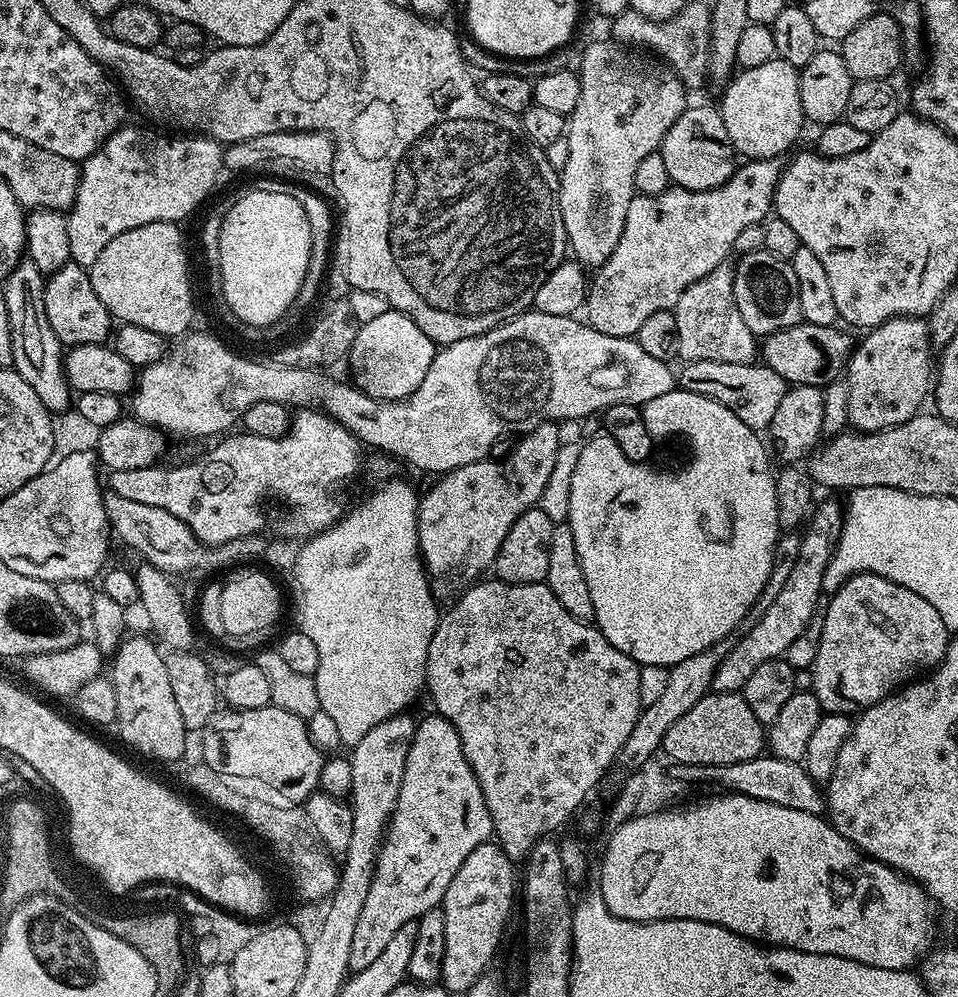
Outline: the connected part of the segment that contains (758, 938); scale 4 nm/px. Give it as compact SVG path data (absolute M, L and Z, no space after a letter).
M720 794L724 796L712 796L709 800L704 800L701 804L692 804L689 808L683 806L667 807L663 811L646 813L644 816L631 817L624 825L618 827L617 832L610 837L607 837L604 848L604 861L600 864L600 884L598 891L602 894L602 898L606 902L606 906L610 910L610 914L614 914L618 918L626 918L634 922L650 922L651 920L697 920L698 922L710 922L714 926L722 926L731 932L737 932L739 936L744 936L746 939L753 942L759 942L765 946L774 948L789 948L790 950L798 950L806 954L826 954L827 956L837 956L838 958L846 958L854 962L862 962L866 966L878 966L882 970L912 970L923 961L924 957L932 951L936 940L936 912L938 913L937 905L934 903L928 891L921 884L916 883L909 876L901 876L895 872L889 864L883 864L870 856L864 855L860 849L855 848L850 841L842 838L842 834L838 834L838 830L833 828L831 823L824 816L815 816L814 814L806 814L802 810L790 810L787 806L774 806L774 802L762 802L758 798L750 798L739 794Z

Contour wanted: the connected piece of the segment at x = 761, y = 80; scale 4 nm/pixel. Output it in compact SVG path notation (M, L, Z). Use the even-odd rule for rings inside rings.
M779 58L766 62L766 66L754 66L737 71L727 81L724 97L718 102L722 122L726 126L726 134L735 151L748 160L775 160L783 157L784 151L800 136L806 127L802 98L800 97L800 74L793 64Z

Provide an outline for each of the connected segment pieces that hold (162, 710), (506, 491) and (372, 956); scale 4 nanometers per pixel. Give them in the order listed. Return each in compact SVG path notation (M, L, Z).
M125 635L111 657L110 679L118 698L114 728L120 731L121 738L130 747L137 748L142 755L152 760L176 760L183 754L190 736L178 705L174 703L174 690L170 686L170 674L166 674L161 649L145 636Z
M543 420L534 430L523 433L516 444L516 449L505 460L485 458L478 462L470 462L466 466L458 466L454 470L443 473L440 480L428 493L419 497L416 505L416 525L418 526L418 546L420 559L424 562L424 571L430 577L430 587L437 597L452 598L461 590L479 581L484 572L496 563L496 555L510 534L510 526L518 522L518 518L528 508L537 507L541 503L540 495L548 488L552 475L556 472L556 459L560 456L560 428L555 420Z
M429 714L425 720L421 719L417 723L412 745L406 754L406 770L402 774L402 786L398 790L396 808L392 812L392 818L386 825L383 843L378 849L376 871L373 872L370 882L370 894L366 894L366 903L362 905L362 914L358 914L358 923L354 926L354 939L350 945L349 969L352 972L366 970L366 966L370 966L370 962L374 962L380 957L383 948L390 943L390 938L394 938L394 934L398 934L398 930L402 930L402 926L419 920L422 914L426 914L426 910L441 907L446 890L450 887L450 881L454 879L454 874L458 874L458 866L462 866L462 862L466 862L470 850L489 843L493 836L492 815L486 806L486 798L482 798L482 786L478 786L478 778L474 778L474 770L470 770L470 762L466 762L466 754L462 754L462 742L458 738L458 730L454 730L454 726L450 722L446 722L446 718Z

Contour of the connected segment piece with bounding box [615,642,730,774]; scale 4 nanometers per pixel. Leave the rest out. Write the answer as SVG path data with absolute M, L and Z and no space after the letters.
M721 642L706 649L702 654L690 654L690 658L673 664L668 669L668 681L662 694L653 704L642 709L638 722L634 722L634 730L630 730L630 738L626 738L622 750L616 755L615 767L617 769L625 768L625 773L632 773L661 751L666 738L666 730L670 730L670 726L674 726L674 722L678 722L678 718L682 718L686 710L693 708L703 696L708 695L714 682L714 674L729 649L727 643Z

